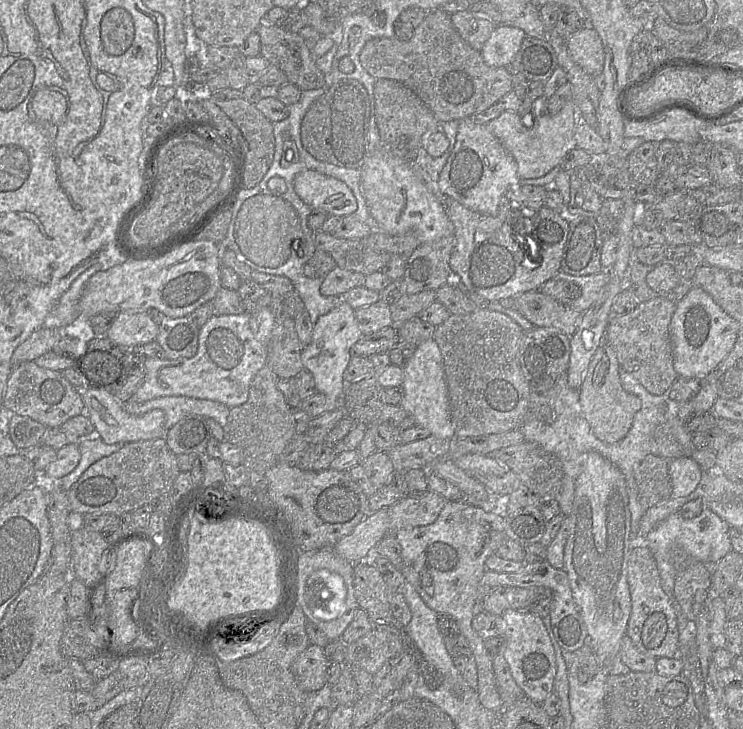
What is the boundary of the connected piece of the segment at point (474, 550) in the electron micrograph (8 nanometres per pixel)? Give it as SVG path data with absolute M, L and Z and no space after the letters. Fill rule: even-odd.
M465 500L447 501L438 518L426 526L414 528L402 528L393 533L402 547L401 572L407 582L417 590L428 607L438 614L452 616L471 647L472 655L477 664L478 673L478 696L481 704L493 712L501 712L504 709L498 692L493 670L493 658L488 653L485 640L473 629L472 621L479 610L479 583L486 571L487 558L496 553L502 541L507 537L506 522L500 509L487 511L482 507L475 506Z

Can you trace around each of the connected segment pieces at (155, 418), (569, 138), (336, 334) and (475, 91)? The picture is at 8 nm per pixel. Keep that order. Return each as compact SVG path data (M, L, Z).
M88 388L81 389L80 392L85 404L85 413L106 444L126 444L158 438L165 439L167 432L165 431L166 417L162 410L154 409L142 415L132 415L125 410L123 402L106 390Z
M541 96L532 103L531 112L524 118L521 118L517 111L505 110L497 118L489 121L486 126L515 159L520 179L530 179L544 176L559 165L567 152L577 148L574 133L578 123L578 111L572 100L567 102L558 113L551 115L547 110L547 99Z
M343 300L329 313L319 317L314 325L312 340L303 347L301 354L304 370L312 374L318 393L341 401L346 389L344 372L352 356L352 347L362 336L355 310Z
M442 8L428 11L408 41L396 37L377 37L367 41L360 53L360 62L374 78L395 80L412 90L439 122L459 121L484 111L513 89L509 68L488 66L481 53L462 39L452 24L450 13Z

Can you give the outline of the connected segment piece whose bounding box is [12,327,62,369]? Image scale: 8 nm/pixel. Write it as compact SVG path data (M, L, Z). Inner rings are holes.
M41 327L33 332L13 352L13 366L26 361L34 361L41 355L52 351L53 347L62 338L62 329Z

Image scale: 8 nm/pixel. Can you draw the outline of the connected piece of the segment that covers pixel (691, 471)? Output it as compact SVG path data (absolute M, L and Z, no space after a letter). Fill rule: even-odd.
M680 457L669 462L672 486L671 498L680 498L692 493L701 479L702 470L691 457Z

